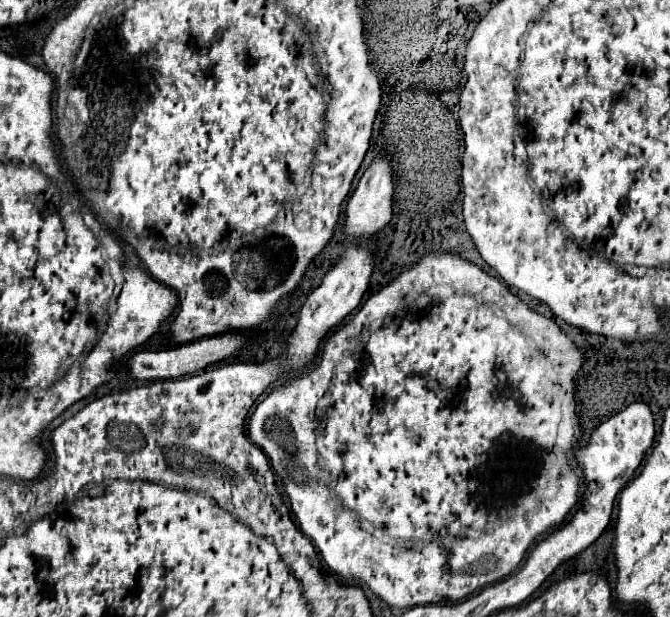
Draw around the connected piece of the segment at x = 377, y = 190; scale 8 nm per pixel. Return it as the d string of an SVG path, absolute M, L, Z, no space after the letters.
M378 158L364 172L356 192L348 200L346 218L344 218L344 234L352 238L366 238L382 230L392 218L392 194L394 194L394 184L390 174L390 162L386 158Z

